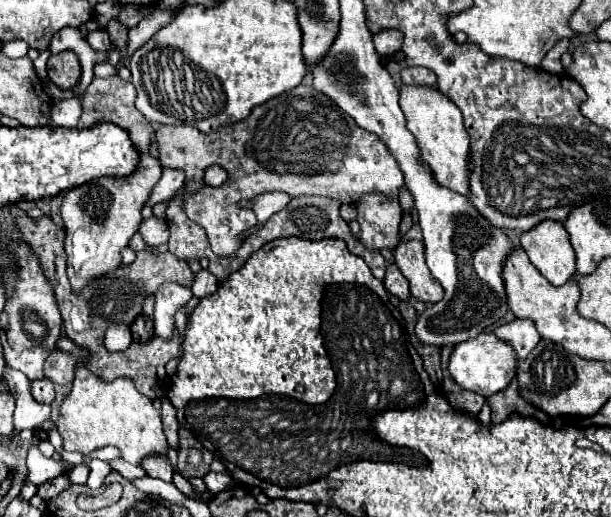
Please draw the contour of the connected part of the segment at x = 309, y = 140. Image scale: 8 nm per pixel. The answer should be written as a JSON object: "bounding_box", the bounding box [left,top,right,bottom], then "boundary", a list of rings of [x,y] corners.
{"bounding_box":[157,84,405,256],"boundary":[[[301,84],[301,86],[293,88],[293,90],[289,90],[287,94],[281,94],[281,96],[277,96],[277,98],[273,98],[273,100],[261,104],[261,106],[255,106],[255,108],[253,108],[253,118],[243,120],[243,122],[237,122],[237,124],[227,126],[227,128],[219,128],[217,132],[211,132],[211,134],[201,134],[195,126],[157,126],[157,144],[159,144],[159,160],[161,160],[161,164],[163,164],[165,168],[183,170],[187,182],[189,182],[189,180],[203,180],[205,170],[207,170],[209,166],[221,166],[221,168],[227,170],[227,182],[225,182],[223,186],[219,186],[219,188],[201,186],[201,188],[199,188],[197,192],[193,192],[193,194],[183,192],[183,210],[185,210],[187,218],[205,228],[211,248],[213,248],[217,254],[221,254],[221,256],[231,256],[231,254],[241,246],[239,234],[241,234],[243,230],[253,228],[253,226],[257,224],[255,212],[253,212],[251,208],[239,208],[239,206],[237,206],[239,200],[253,200],[253,198],[257,198],[257,196],[263,194],[263,192],[273,192],[273,190],[277,190],[277,192],[289,194],[291,198],[299,198],[299,196],[327,196],[327,198],[339,200],[341,204],[355,204],[363,194],[375,194],[375,192],[377,192],[377,194],[381,194],[381,196],[385,196],[385,198],[397,198],[399,190],[405,188],[403,172],[399,170],[399,162],[395,162],[395,158],[391,158],[391,152],[387,150],[387,146],[383,146],[383,142],[379,142],[379,138],[375,138],[375,134],[371,134],[371,132],[367,132],[367,130],[355,126],[355,120],[353,120],[349,114],[343,114],[343,110],[339,110],[339,106],[335,106],[335,102],[331,102],[331,98],[327,98],[325,94],[319,94],[315,88],[305,86],[305,84]]]}

